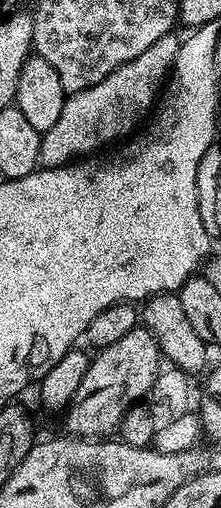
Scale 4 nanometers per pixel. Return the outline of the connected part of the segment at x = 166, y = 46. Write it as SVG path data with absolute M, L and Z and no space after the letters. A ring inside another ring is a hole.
M170 34L159 38L159 42L155 42L155 46L147 46L139 58L131 58L131 62L111 70L103 82L66 95L59 122L42 135L41 164L46 168L64 168L66 164L96 153L93 151L100 144L113 144L129 131L132 133L138 127L136 124L152 113L159 93L173 71L173 63L181 49L181 40L175 37Z

